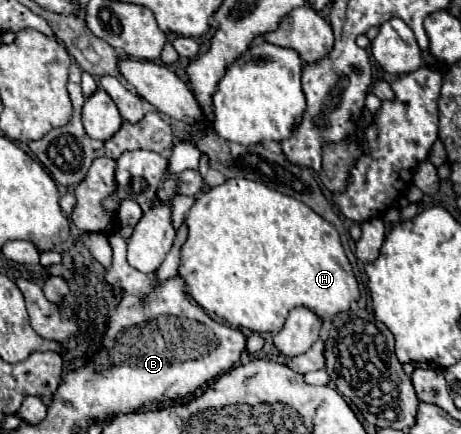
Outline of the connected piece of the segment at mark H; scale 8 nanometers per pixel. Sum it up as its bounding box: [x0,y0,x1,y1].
[179,178,361,334]

